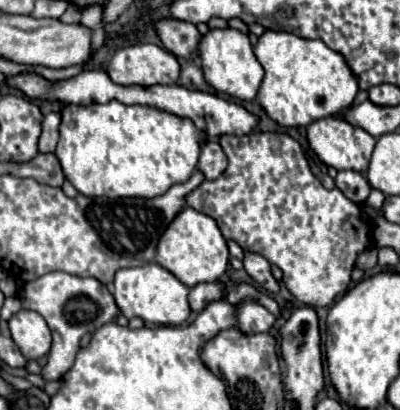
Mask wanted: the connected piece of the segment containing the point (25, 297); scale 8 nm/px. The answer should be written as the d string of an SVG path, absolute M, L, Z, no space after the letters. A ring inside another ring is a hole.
M48 272L32 282L26 282L20 288L18 298L24 308L38 312L52 330L54 340L48 354L48 362L40 372L44 382L60 380L62 374L74 364L74 354L80 348L80 338L86 332L94 332L98 324L112 322L118 314L118 306L108 286L104 286L96 278L78 278L66 272Z

